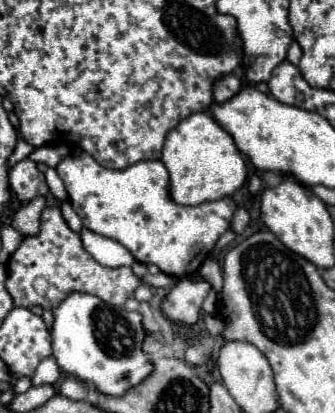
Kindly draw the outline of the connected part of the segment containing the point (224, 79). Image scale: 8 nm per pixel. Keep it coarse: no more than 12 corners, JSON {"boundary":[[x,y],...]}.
{"boundary":[[225,74],[213,84],[213,100],[225,102],[241,90],[235,74]]}

